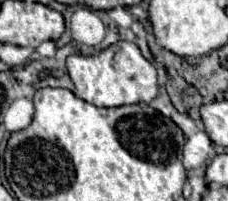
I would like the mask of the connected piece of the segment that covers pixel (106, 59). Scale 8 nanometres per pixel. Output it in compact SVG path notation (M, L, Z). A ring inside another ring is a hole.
M117 42L91 56L73 54L67 58L67 70L75 84L75 94L95 106L113 108L139 104L151 102L157 96L157 70L147 58L143 58L133 42Z

